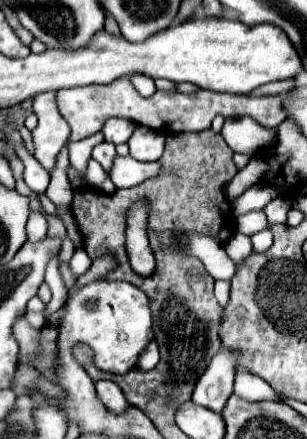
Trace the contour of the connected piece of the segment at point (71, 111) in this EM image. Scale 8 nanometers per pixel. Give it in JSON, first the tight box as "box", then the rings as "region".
{"box":[57,79,287,145],"region":[[[117,79],[117,81],[109,83],[109,85],[87,85],[87,87],[59,89],[57,91],[57,109],[59,109],[59,113],[63,115],[63,119],[71,127],[71,137],[69,137],[67,145],[101,131],[105,121],[111,119],[111,117],[129,119],[129,121],[135,121],[137,125],[147,125],[147,127],[157,129],[157,131],[161,129],[161,125],[165,125],[173,133],[199,133],[199,131],[205,131],[207,125],[211,125],[211,119],[215,115],[229,117],[229,113],[233,117],[249,115],[249,117],[257,119],[265,127],[277,127],[287,117],[283,113],[283,105],[281,105],[281,97],[279,95],[251,97],[251,95],[211,93],[211,91],[199,89],[195,93],[191,93],[191,95],[155,91],[155,95],[145,99],[135,91],[135,87],[131,85],[129,79]]]}

